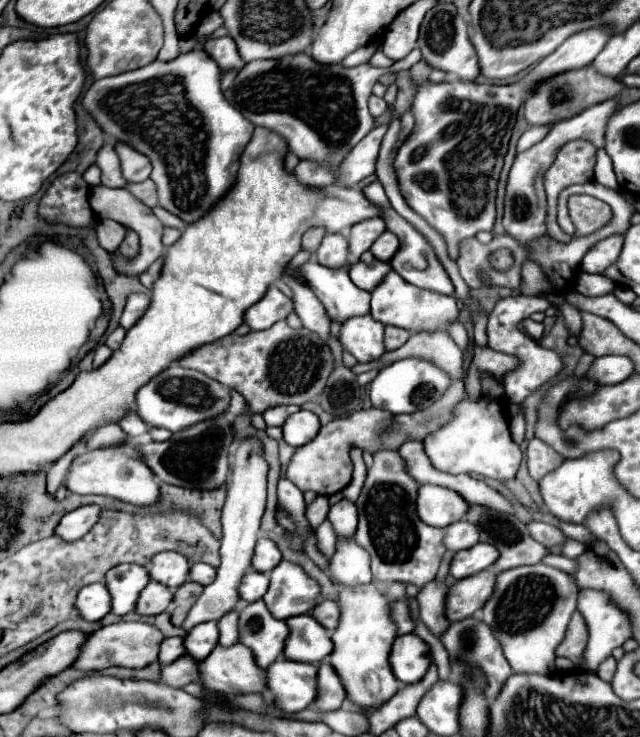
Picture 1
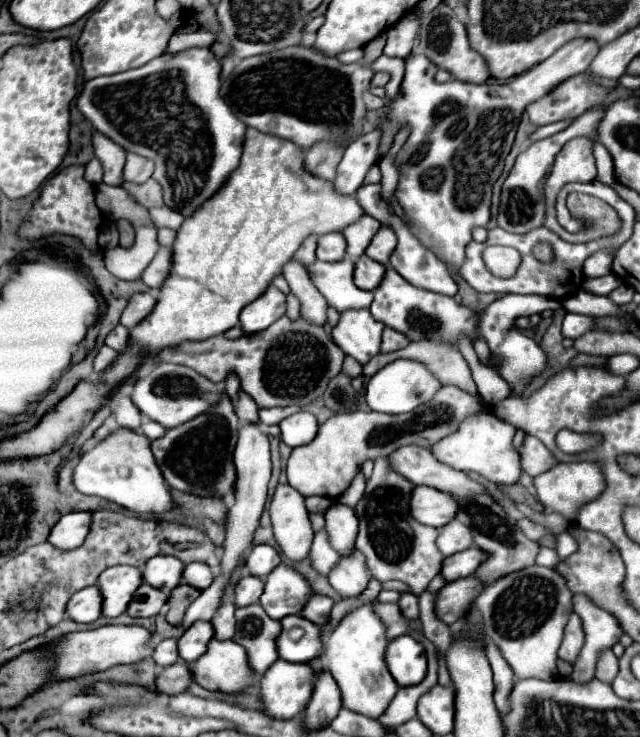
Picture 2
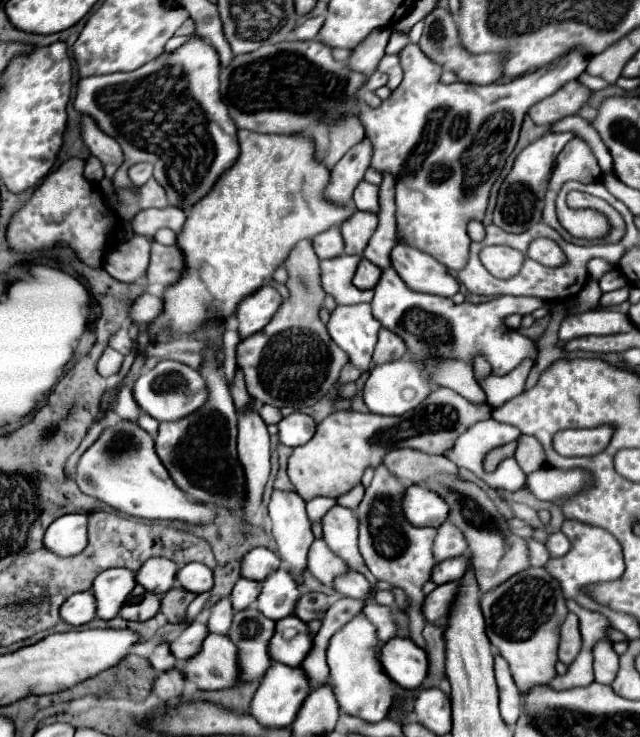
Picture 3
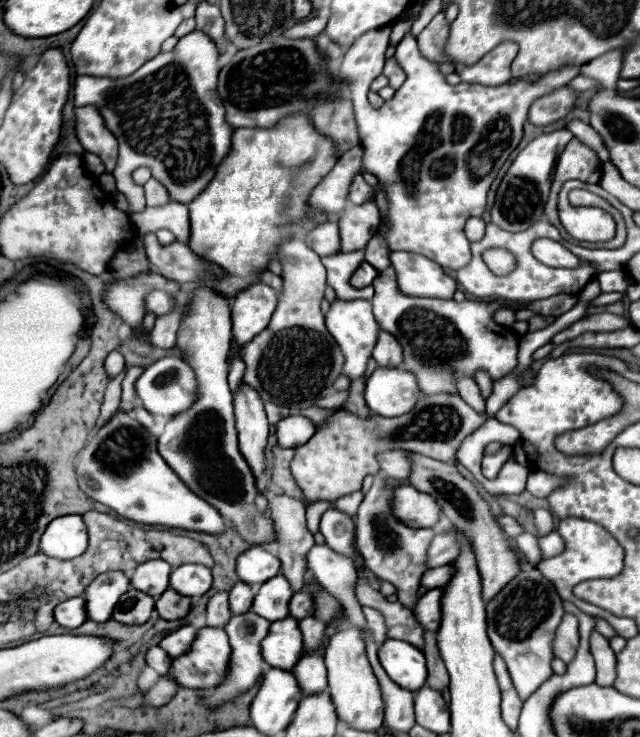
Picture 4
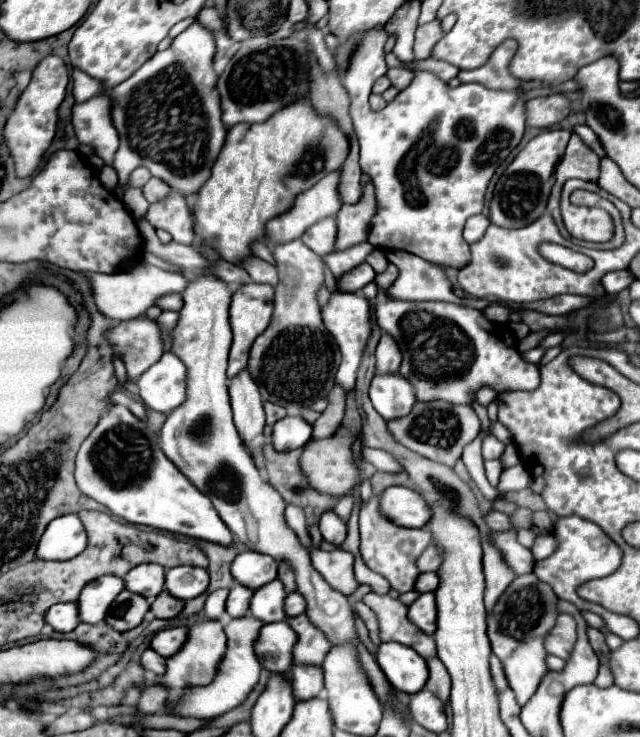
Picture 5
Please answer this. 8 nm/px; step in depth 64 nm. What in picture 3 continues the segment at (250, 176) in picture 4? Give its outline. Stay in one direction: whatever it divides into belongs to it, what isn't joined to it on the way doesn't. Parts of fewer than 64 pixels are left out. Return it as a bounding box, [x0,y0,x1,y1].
[150,130,354,336]

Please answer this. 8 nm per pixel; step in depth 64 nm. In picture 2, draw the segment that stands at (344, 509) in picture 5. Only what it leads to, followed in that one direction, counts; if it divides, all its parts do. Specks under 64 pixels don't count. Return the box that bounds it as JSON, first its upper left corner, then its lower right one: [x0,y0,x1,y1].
[305,474,364,513]

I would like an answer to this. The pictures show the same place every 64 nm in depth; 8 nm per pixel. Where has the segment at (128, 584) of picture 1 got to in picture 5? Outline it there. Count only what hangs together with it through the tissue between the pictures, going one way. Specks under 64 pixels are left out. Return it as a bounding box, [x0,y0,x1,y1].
[78,576,124,624]

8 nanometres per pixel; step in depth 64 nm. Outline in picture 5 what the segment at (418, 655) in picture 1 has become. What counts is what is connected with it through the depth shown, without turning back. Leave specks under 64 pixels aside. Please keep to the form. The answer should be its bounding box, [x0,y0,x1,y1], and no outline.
[376,642,428,694]

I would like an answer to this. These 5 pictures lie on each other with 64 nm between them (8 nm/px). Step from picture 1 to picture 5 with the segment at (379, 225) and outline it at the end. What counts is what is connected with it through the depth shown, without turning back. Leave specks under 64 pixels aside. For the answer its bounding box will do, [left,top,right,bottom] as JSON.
[334,182,376,250]

